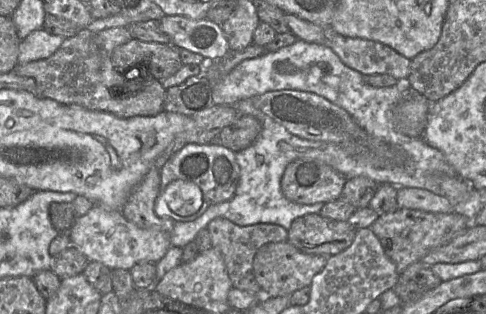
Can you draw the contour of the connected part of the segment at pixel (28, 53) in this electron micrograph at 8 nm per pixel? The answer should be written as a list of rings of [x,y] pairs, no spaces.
[[[44,28],[30,32],[20,42],[18,65],[48,58],[61,46],[64,39],[61,35],[47,33]]]

